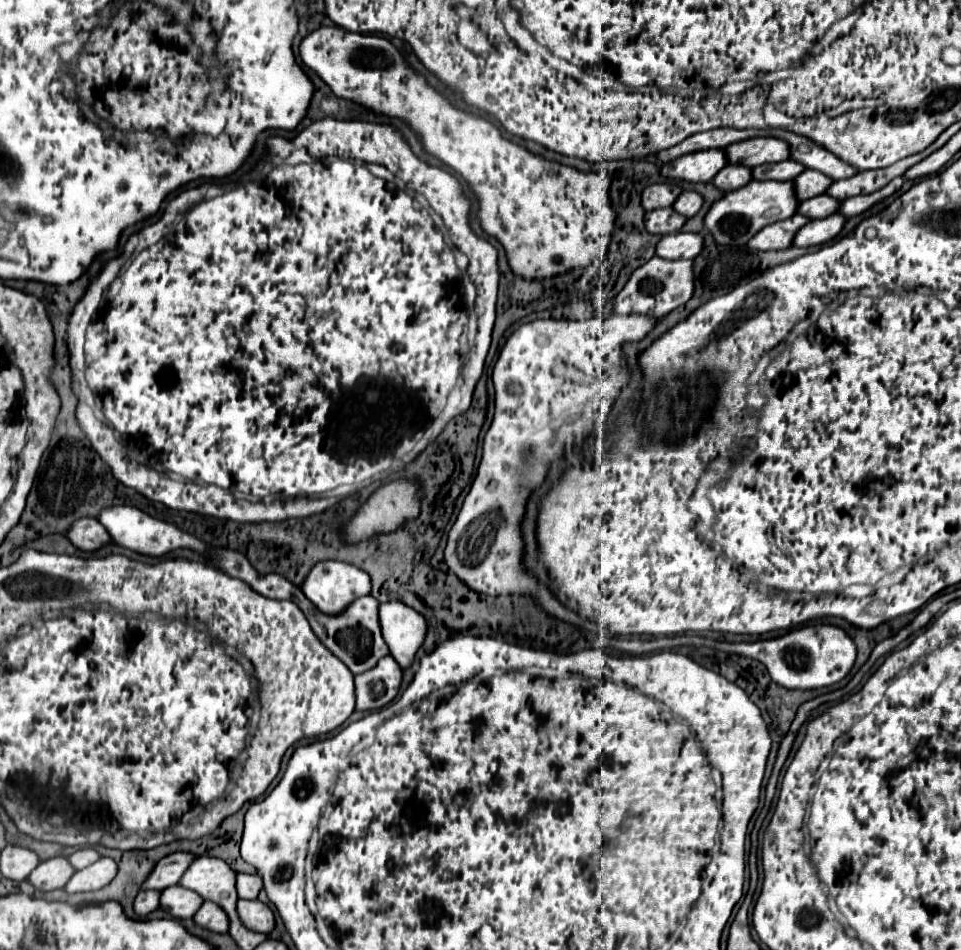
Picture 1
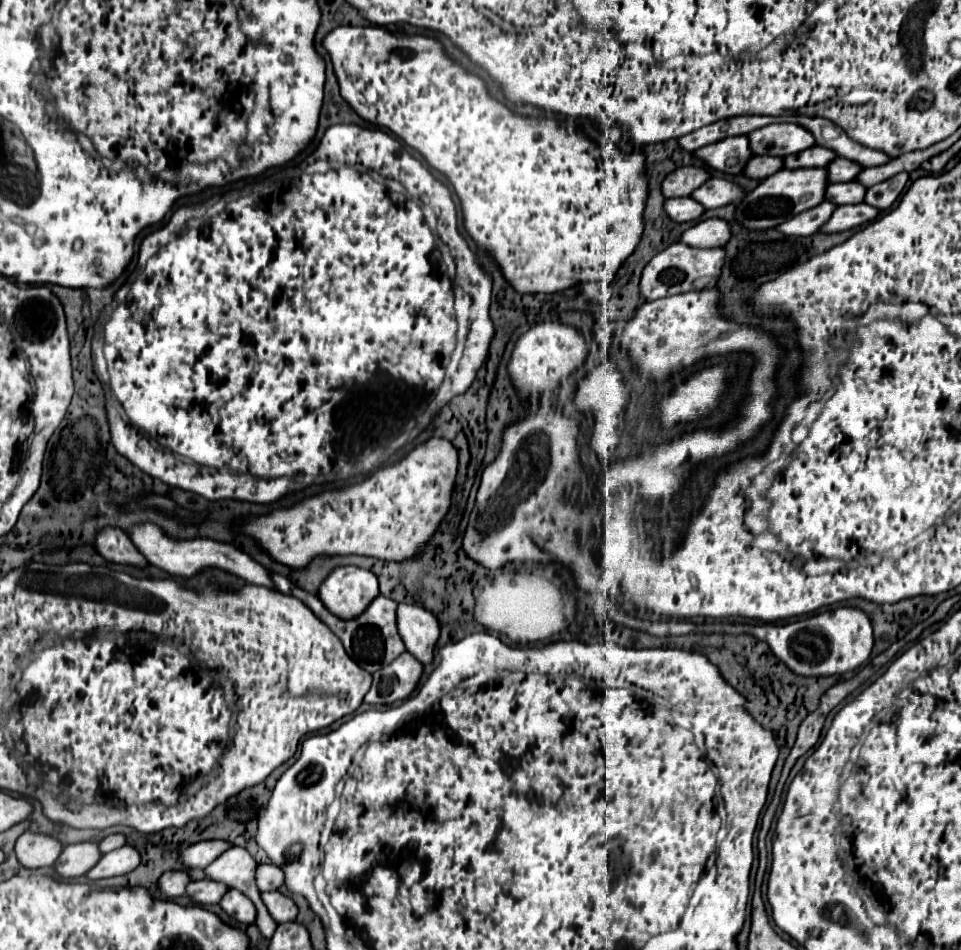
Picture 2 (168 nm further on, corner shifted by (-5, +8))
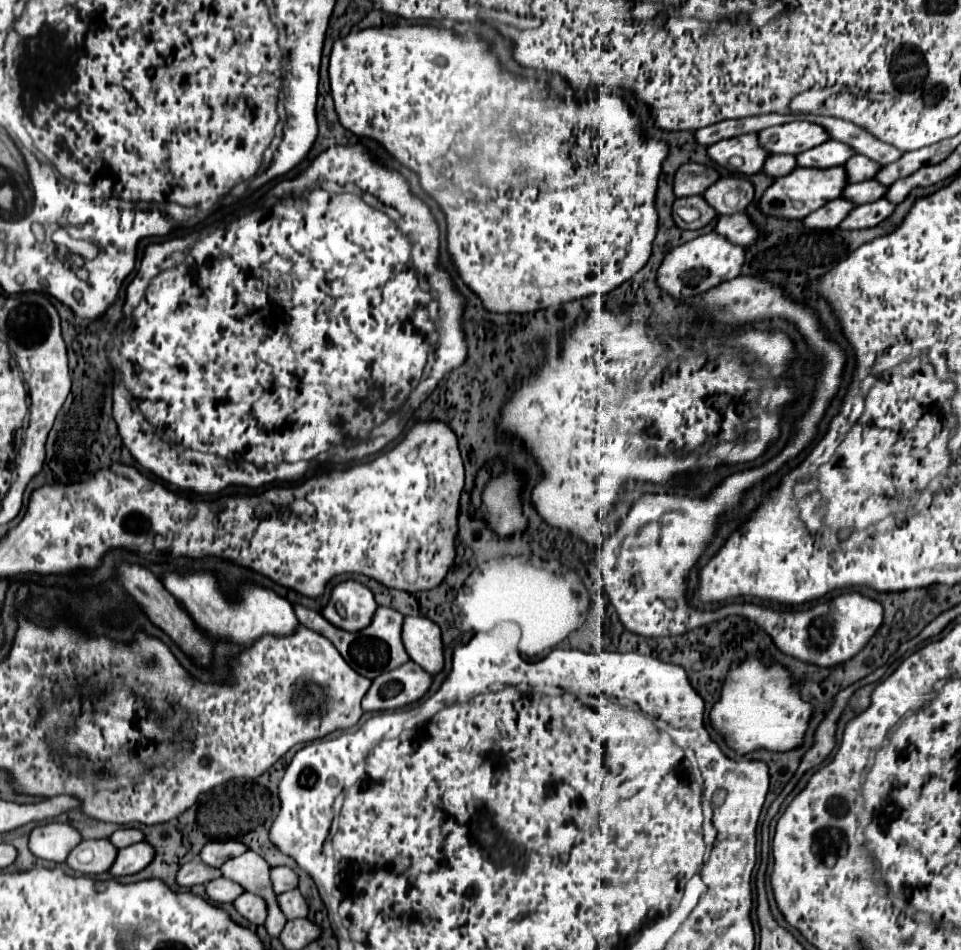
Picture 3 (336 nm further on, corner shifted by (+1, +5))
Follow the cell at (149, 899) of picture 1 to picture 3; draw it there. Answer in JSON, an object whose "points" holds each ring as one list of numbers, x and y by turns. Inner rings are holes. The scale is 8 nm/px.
{"points":[[198,858,184,864,178,874,176,874,176,884,182,886,182,888,188,888,188,886,194,886,194,884,206,884,208,880,214,880,218,874,218,868,208,868,204,866]]}

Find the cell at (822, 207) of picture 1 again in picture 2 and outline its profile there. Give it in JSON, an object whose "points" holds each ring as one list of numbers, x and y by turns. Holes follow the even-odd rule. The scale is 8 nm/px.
{"points":[[858,181,848,183,830,183,826,189,826,199,836,205,848,205,848,203,862,203,866,195,866,187]]}

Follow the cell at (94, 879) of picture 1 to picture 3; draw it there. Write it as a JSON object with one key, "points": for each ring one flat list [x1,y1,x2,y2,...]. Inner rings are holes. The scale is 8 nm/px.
{"points":[[138,842,132,846,126,846,122,850,118,850,118,856,114,860,114,864,110,866,108,874,110,876,126,876,126,874,136,874,140,870,144,870,154,858,154,850,150,850,150,846,146,846,146,842]]}

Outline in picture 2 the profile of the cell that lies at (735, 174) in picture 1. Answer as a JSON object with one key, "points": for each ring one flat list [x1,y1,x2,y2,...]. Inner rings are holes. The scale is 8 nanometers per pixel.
{"points":[[752,157,744,169,744,173,752,179,766,179,772,173,780,171,784,167,784,159,776,157]]}

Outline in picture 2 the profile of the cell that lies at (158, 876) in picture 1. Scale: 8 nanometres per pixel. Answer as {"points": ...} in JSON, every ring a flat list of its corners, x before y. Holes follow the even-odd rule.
{"points":[[222,839,194,843,182,853,182,863,188,867,204,869,204,867,208,867,208,863,212,863,216,857,220,857,228,847,232,847,232,843,224,843]]}

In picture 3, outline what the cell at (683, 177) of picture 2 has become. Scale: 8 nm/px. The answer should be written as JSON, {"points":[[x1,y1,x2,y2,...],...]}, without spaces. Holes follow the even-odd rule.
{"points":[[682,164,674,176,674,196,684,198,684,196,694,196,702,194,708,186,712,186,718,180,716,170,706,170,702,164]]}

